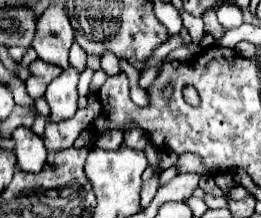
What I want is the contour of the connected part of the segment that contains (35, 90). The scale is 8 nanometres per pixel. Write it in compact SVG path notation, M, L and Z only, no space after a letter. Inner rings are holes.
M42 60L32 62L30 68L32 68L32 80L26 84L26 90L28 90L28 94L30 94L32 98L44 96L48 84L62 74L62 68L60 68L60 66L46 64L46 62L42 62Z

